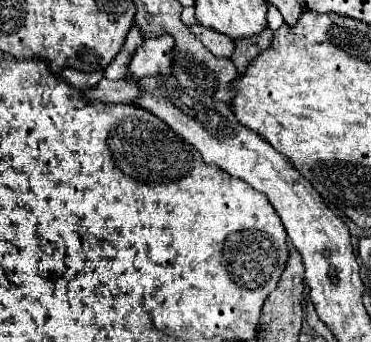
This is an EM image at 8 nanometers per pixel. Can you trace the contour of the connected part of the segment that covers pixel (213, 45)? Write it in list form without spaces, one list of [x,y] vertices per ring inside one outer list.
[[[199,23],[191,27],[193,35],[215,55],[215,57],[231,57],[233,51],[235,51],[235,43],[231,37],[223,35],[223,33],[215,33],[213,29],[207,29],[207,27],[201,27]]]

